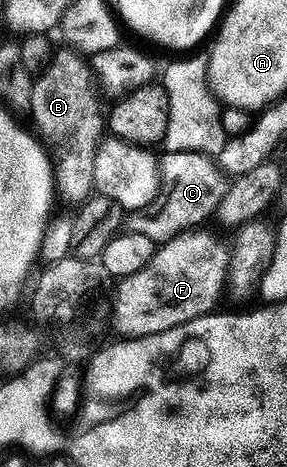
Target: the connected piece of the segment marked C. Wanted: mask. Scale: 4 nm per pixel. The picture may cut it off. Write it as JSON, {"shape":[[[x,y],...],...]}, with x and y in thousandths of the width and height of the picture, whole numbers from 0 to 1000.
{"shape":[[[683,323],[568,328],[551,338],[551,409],[512,441],[436,460],[436,490],[488,497],[488,505],[516,505],[540,522],[561,522],[648,493],[700,486],[704,473],[756,452],[791,396],[735,332]]]}

